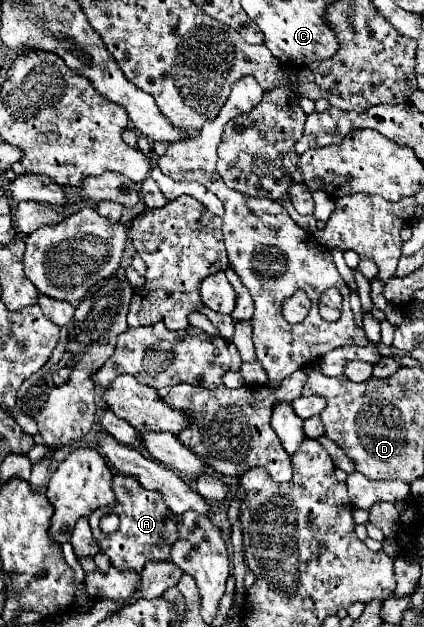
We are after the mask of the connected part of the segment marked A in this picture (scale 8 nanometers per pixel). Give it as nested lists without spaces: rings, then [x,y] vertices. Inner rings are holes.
[[[113,475],[113,491],[117,497],[117,503],[113,509],[101,509],[95,511],[89,517],[91,529],[95,539],[101,543],[103,553],[109,555],[111,565],[117,569],[133,569],[133,573],[141,573],[145,563],[149,561],[171,561],[169,553],[173,543],[177,541],[177,527],[181,523],[181,517],[175,515],[163,501],[161,493],[157,491],[145,491],[135,477],[127,475]],[[115,513],[119,517],[119,529],[115,533],[103,533],[99,527],[99,521],[103,515]]]

